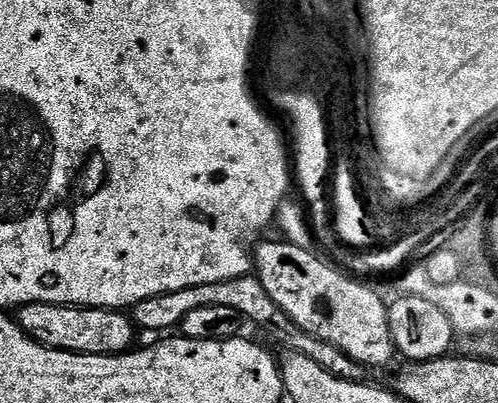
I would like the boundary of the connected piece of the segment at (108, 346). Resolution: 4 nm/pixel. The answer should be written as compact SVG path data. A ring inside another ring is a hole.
M32 304L17 309L18 325L36 342L52 350L89 356L109 356L131 351L136 329L125 311L112 308L78 308L74 304ZM131 343L131 344L130 344Z

